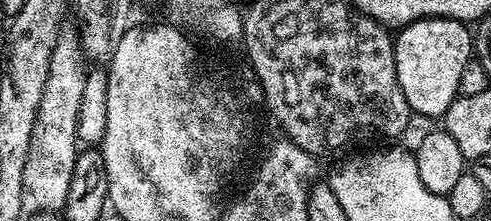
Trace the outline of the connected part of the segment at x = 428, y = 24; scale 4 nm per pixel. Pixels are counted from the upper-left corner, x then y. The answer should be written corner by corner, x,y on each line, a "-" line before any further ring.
425,17
421,21
413,21
396,34
393,43
395,55
395,71
399,79
399,87
403,87
403,95
407,99
410,110
419,115
434,119
444,118
447,107
459,95
459,79
463,75
463,67
475,53
475,37
469,34
470,26
463,21
456,21
450,17

